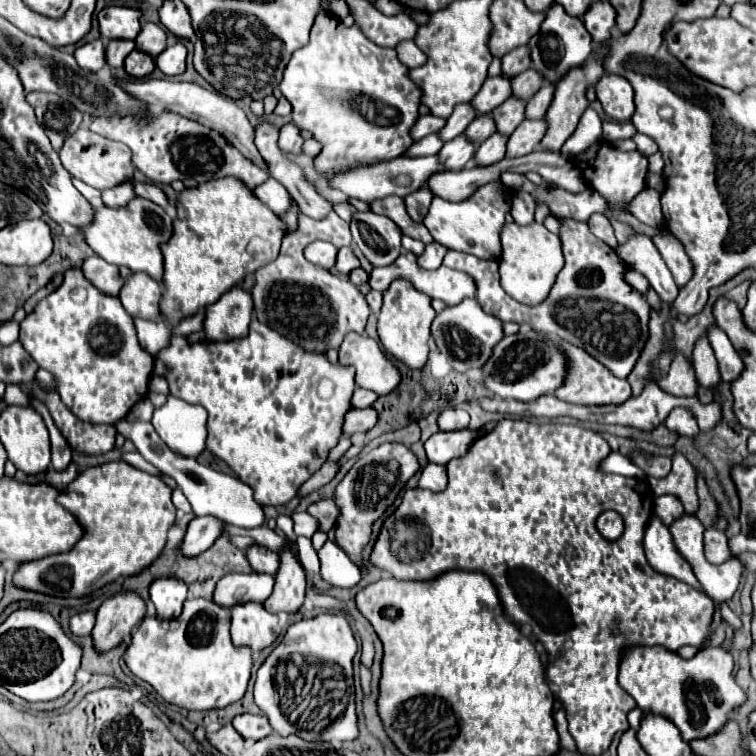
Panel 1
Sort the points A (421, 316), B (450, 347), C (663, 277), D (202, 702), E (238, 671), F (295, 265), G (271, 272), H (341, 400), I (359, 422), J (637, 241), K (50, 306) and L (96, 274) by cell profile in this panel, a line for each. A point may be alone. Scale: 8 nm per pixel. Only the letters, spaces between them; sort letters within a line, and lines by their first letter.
A
B
C J
D E
F G
H
I
K
L

